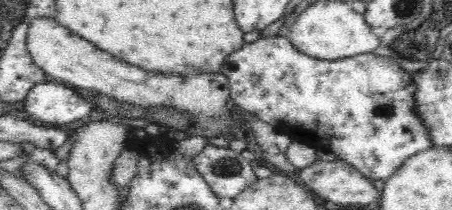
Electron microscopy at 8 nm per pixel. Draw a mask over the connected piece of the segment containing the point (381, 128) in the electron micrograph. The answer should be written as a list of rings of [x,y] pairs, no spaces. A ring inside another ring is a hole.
[[[275,35],[258,38],[228,54],[220,71],[228,78],[230,98],[243,111],[252,113],[296,141],[332,152],[338,160],[348,163],[370,180],[392,177],[410,157],[434,147],[429,128],[414,104],[414,76],[396,61],[375,52],[330,61],[310,57],[294,47],[287,36]],[[394,73],[404,81],[398,91],[390,91],[390,79],[396,77]]]

